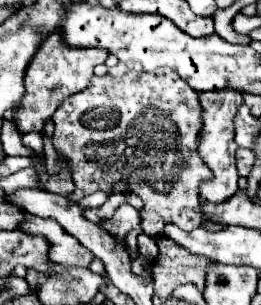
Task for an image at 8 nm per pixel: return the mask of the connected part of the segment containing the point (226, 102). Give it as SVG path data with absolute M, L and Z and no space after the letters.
M214 90L214 92L200 92L200 104L204 108L204 128L200 136L198 152L212 170L210 180L200 182L200 202L202 204L220 204L226 202L238 190L238 170L236 170L236 142L232 138L234 130L234 116L238 106L242 104L242 94L238 90Z

